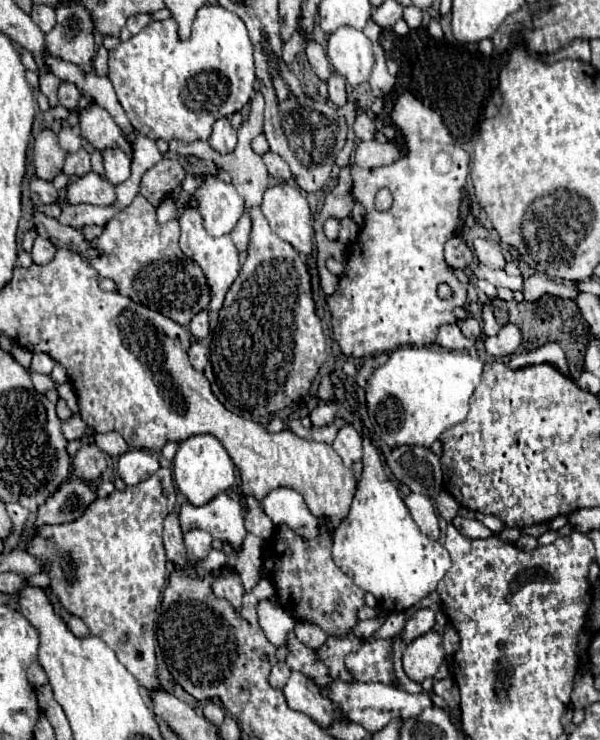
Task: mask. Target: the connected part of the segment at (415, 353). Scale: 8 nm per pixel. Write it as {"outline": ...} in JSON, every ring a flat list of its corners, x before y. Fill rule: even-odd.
{"outline":[[435,343,428,346,396,348,390,354,388,362,378,370,374,370,374,374,368,380,368,390,366,390,368,414,376,416,376,424,374,424,376,434,390,448,396,448,402,444,430,448,444,430,466,420,468,400,482,380,482,368,484,364,476,356,470,356,466,350,448,350]]}

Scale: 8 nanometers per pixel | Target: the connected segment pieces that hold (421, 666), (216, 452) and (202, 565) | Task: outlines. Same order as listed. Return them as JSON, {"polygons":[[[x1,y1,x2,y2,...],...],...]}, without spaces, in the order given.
{"polygons":[[[430,630,428,634,416,638,404,648,402,654,404,662,404,672,410,680,422,682,426,678,432,678,440,664,444,662,444,648,442,648,442,638,436,630]],[[198,434,198,436,190,436,188,440,184,440,176,452,174,458,174,480,178,490,186,496,186,500,194,506,204,506,206,502,210,502,210,498,218,496,220,492,226,492,234,480,234,462,228,456,226,448,218,442,218,438,214,438,212,434]],[[212,549,207,558,198,561,195,566,198,578,203,578,206,572,222,568,227,564,227,556,222,550]]]}

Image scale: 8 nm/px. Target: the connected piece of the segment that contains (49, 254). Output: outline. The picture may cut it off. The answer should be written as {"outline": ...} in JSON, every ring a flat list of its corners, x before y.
{"outline":[[36,236,34,248,32,248,30,254,32,254,32,260,36,264,48,264,54,258,54,254,56,254,56,246,50,240,46,240,42,236]]}

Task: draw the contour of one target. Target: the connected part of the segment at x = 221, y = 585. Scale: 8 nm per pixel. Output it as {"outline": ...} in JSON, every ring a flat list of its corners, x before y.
{"outline":[[230,572,230,574,224,576,224,578,218,578,212,588,214,588,214,594,216,594,216,596,226,598,234,608,240,608,240,606,242,606,244,588,242,588,240,576,238,576,236,572]]}

